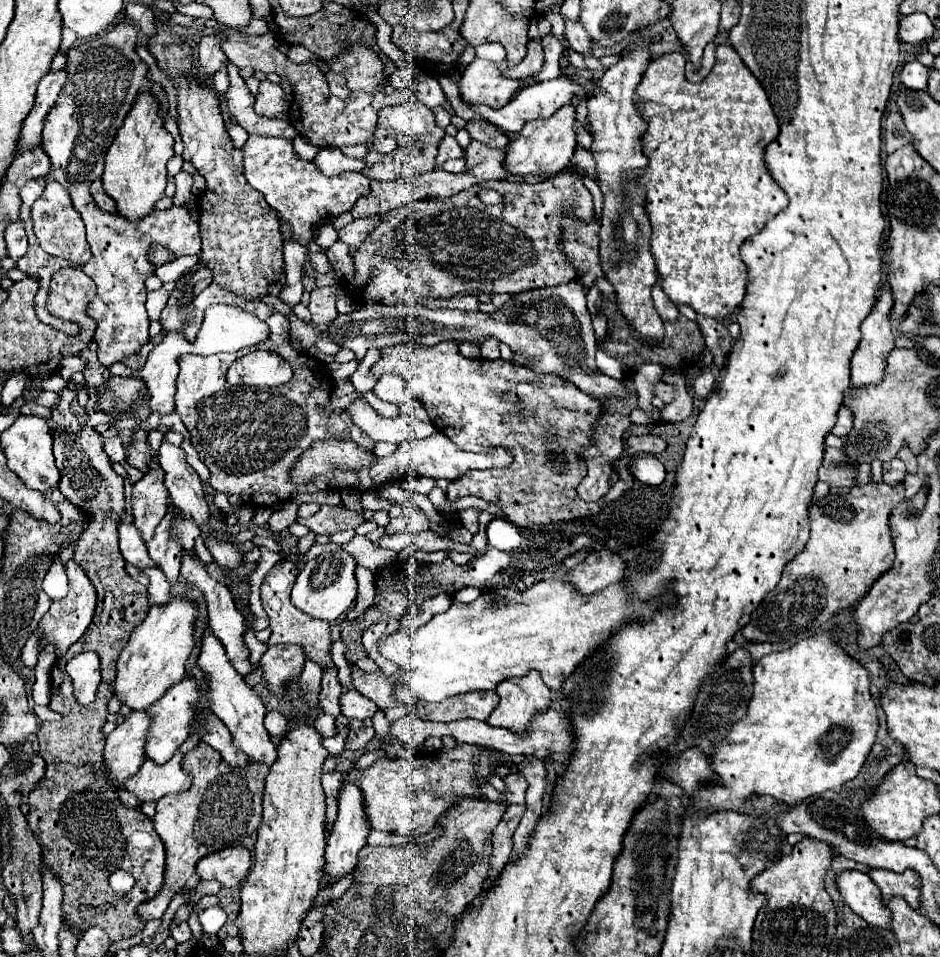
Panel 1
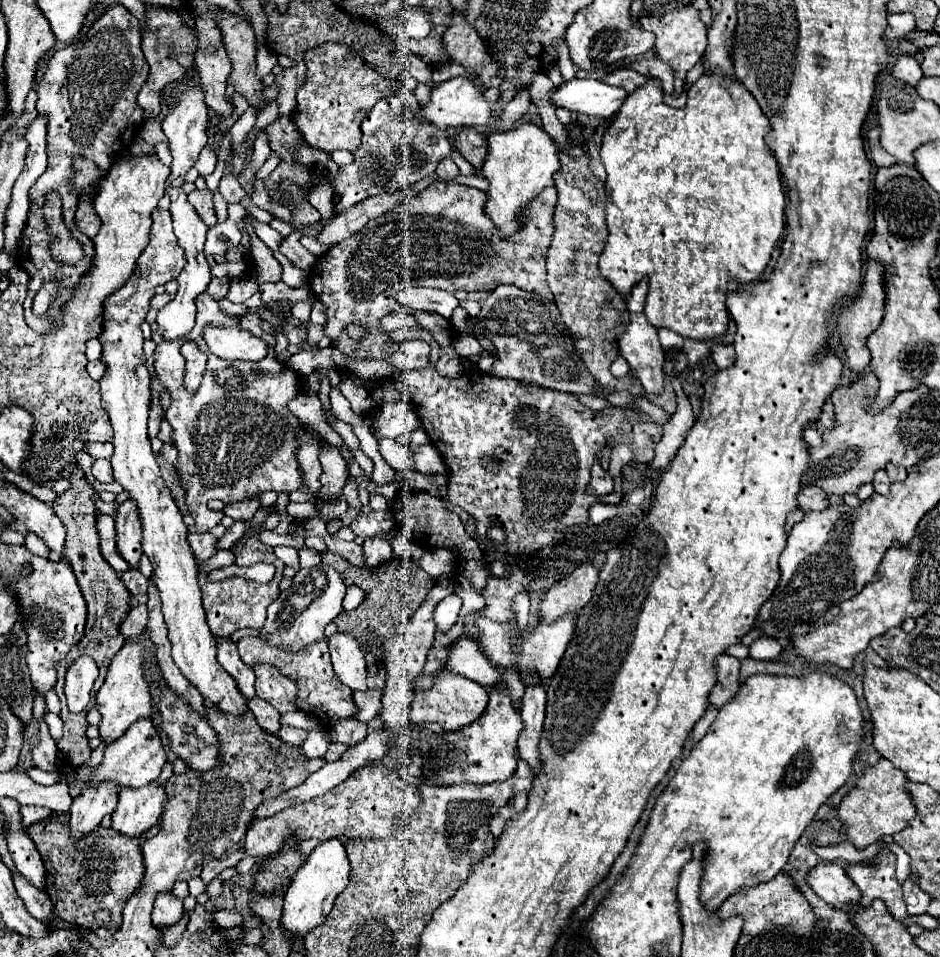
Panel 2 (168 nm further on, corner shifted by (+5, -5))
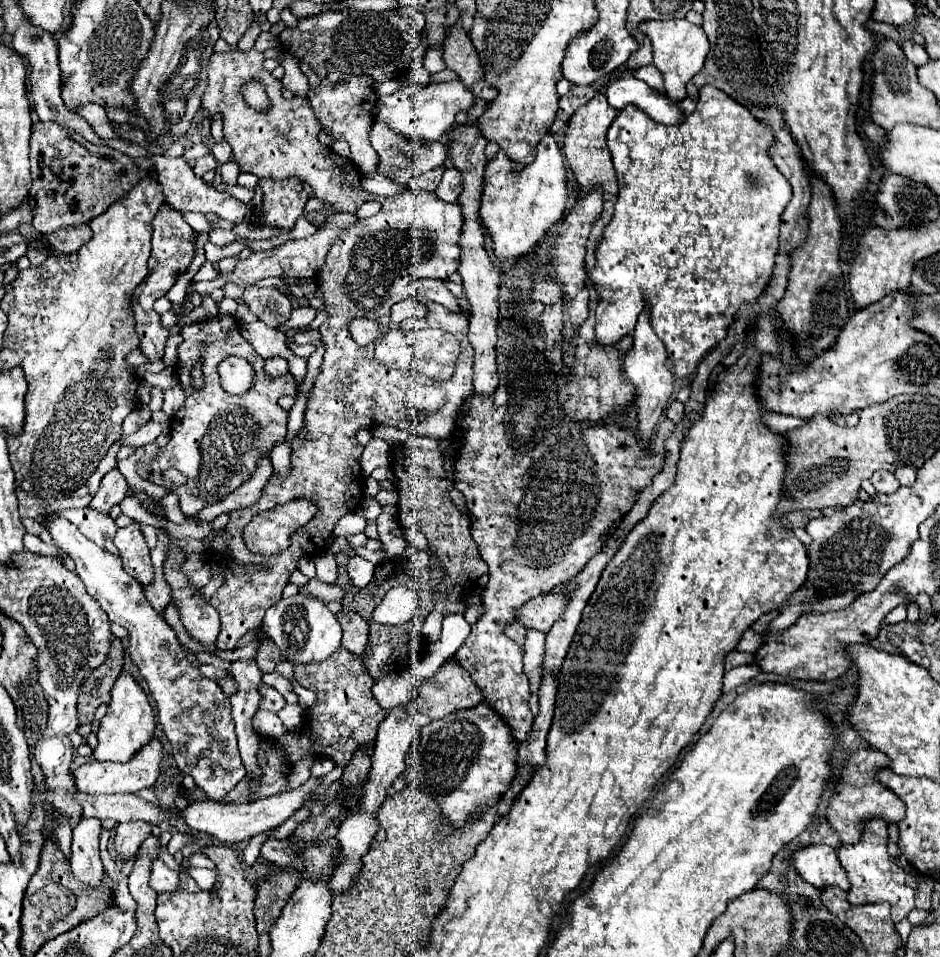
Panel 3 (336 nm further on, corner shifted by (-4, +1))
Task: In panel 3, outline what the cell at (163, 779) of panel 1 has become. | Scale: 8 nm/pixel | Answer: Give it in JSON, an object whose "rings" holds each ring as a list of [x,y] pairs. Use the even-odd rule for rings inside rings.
{"rings":[[[142,820],[118,824],[116,826],[116,838],[114,838],[114,844],[112,844],[116,858],[122,860],[122,862],[132,860],[138,854],[142,842],[150,836],[150,830],[152,830],[152,826],[142,822]]]}

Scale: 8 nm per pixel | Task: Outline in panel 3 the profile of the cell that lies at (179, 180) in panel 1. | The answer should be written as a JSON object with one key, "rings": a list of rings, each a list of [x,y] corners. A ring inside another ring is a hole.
{"rings":[[[208,154],[208,156],[204,156],[204,158],[198,158],[198,160],[196,160],[196,168],[194,168],[193,171],[194,174],[198,174],[198,177],[202,177],[204,172],[214,170],[216,166],[218,166],[216,158],[214,158],[212,154]]]}

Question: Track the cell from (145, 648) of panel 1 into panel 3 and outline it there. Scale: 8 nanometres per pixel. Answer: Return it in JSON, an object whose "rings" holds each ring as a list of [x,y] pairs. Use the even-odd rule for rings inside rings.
{"rings":[[[122,672],[112,688],[112,700],[106,716],[100,720],[98,728],[98,746],[94,748],[94,758],[100,762],[126,762],[134,758],[138,748],[146,746],[154,734],[154,712],[148,702],[148,696],[138,686],[138,682]]]}

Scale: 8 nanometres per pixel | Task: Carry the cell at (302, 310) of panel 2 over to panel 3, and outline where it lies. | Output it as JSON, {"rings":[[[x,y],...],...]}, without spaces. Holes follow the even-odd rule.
{"rings":[[[296,306],[296,308],[292,310],[290,320],[284,322],[278,330],[286,334],[286,332],[290,332],[290,330],[296,330],[296,328],[304,328],[304,326],[308,326],[314,318],[316,318],[316,310],[314,310],[314,308],[300,308],[300,306]]]}

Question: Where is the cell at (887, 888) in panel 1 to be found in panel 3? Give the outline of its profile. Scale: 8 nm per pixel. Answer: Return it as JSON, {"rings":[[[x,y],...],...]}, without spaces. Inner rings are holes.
{"rings":[[[872,818],[866,820],[864,834],[860,842],[850,844],[850,846],[840,846],[838,848],[838,860],[842,868],[846,870],[846,876],[850,880],[850,890],[846,892],[846,900],[854,906],[864,906],[864,904],[880,904],[888,902],[890,908],[890,918],[894,924],[904,920],[910,910],[914,910],[914,888],[906,886],[904,870],[890,858],[888,854],[888,824],[882,818]]]}

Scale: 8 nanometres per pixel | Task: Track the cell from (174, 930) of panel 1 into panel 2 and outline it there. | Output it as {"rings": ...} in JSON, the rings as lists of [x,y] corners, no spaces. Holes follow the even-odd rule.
{"rings":[[[171,892],[157,896],[153,908],[153,924],[157,924],[159,928],[169,928],[175,926],[181,920],[181,916],[183,916],[183,902],[179,898],[175,898]]]}

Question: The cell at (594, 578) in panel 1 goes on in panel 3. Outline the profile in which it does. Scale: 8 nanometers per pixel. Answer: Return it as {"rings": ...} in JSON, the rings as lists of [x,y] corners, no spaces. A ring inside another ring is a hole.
{"rings":[[[562,586],[560,592],[550,592],[550,594],[540,594],[534,600],[522,604],[518,612],[514,612],[514,620],[526,626],[528,630],[540,630],[548,632],[552,624],[560,618],[566,606],[566,586]]]}

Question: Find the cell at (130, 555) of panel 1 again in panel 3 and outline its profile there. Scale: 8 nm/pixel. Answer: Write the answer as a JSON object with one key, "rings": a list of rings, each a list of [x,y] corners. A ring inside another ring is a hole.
{"rings":[[[80,508],[80,510],[64,510],[64,518],[68,518],[72,524],[76,524],[80,528],[80,532],[88,540],[98,544],[102,550],[118,556],[118,548],[112,542],[118,526],[110,516],[100,514],[92,508]]]}

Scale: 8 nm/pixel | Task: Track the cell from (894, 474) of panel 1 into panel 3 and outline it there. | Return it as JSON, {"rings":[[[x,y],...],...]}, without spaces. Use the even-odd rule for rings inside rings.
{"rings":[[[878,470],[878,472],[874,472],[872,478],[870,478],[870,482],[874,484],[876,492],[884,492],[884,494],[892,494],[894,490],[900,488],[898,480],[896,480],[894,474],[888,472],[888,470]]]}

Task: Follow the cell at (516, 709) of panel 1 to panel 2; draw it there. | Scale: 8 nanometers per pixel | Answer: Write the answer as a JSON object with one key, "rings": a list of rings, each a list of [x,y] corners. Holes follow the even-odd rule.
{"rings":[[[491,688],[489,692],[489,706],[487,710],[481,714],[481,718],[477,718],[473,724],[457,730],[457,732],[447,732],[443,734],[443,738],[447,740],[445,746],[441,746],[437,740],[429,742],[431,748],[429,752],[425,752],[423,756],[427,756],[423,768],[427,772],[427,782],[433,786],[451,786],[451,784],[489,784],[489,782],[497,782],[497,780],[507,780],[515,768],[517,768],[517,736],[523,730],[523,722],[521,722],[521,714],[519,710],[513,706],[513,700],[509,698],[509,690],[505,688]]]}

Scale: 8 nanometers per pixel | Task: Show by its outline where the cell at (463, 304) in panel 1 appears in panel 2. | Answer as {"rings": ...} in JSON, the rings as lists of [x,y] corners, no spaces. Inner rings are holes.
{"rings":[[[405,288],[397,294],[397,300],[409,310],[431,310],[447,320],[459,306],[459,300],[453,294],[435,288]]]}

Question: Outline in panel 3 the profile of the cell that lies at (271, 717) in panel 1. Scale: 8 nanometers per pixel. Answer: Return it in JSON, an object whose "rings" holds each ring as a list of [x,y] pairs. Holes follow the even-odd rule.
{"rings":[[[262,684],[262,710],[270,710],[270,712],[278,712],[282,706],[286,704],[286,700],[282,700],[280,692],[268,684]]]}

